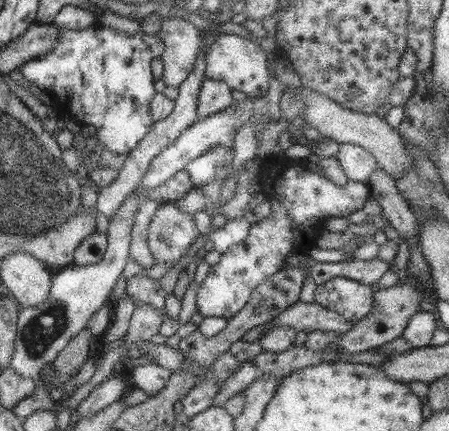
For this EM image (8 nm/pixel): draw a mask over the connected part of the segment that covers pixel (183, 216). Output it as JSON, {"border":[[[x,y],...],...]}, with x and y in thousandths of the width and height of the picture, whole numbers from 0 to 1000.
{"border":[[[392,464],[356,476],[332,529],[330,568],[350,608],[396,608],[445,545],[430,497],[401,490]]]}

